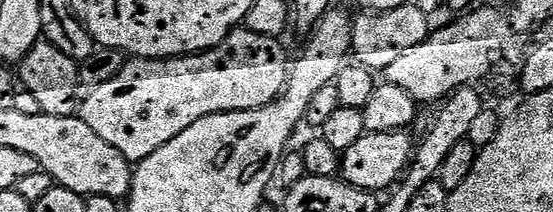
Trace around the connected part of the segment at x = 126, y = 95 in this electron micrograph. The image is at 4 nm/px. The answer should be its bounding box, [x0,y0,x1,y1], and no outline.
[80,27,288,163]

